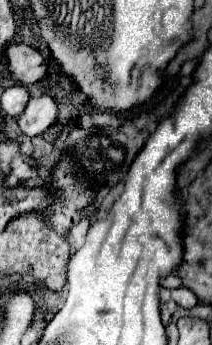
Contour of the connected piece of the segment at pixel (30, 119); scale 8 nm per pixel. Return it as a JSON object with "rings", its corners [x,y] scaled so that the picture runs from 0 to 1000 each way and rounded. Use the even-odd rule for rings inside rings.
{"rings":[[[231,272],[146,284],[127,313],[80,336],[80,365],[137,400],[203,388],[269,342],[269,296]]]}

